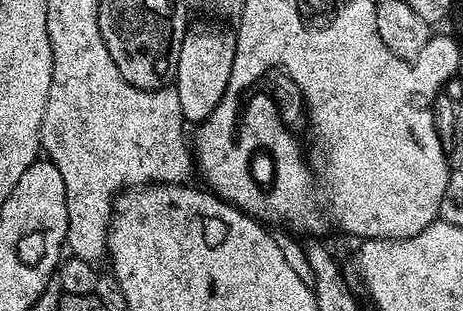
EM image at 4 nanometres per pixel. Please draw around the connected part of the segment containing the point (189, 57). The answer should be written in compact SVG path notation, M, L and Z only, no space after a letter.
M199 19L192 20L189 28L185 31L185 39L181 39L181 55L177 63L173 87L177 91L177 99L181 99L181 115L184 122L202 123L206 117L213 115L213 107L221 103L221 95L229 87L229 71L233 71L233 55L237 51L237 33L231 29L223 19Z

